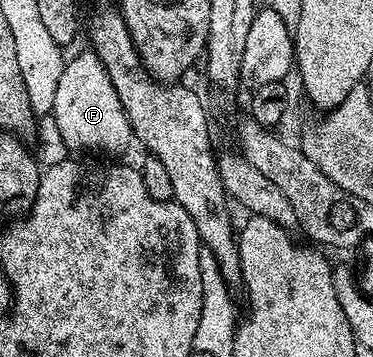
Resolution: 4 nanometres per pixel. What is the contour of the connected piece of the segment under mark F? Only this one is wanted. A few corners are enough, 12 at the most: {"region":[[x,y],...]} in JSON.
{"region":[[93,51],[70,58],[53,99],[68,150],[123,153],[125,107]]}

